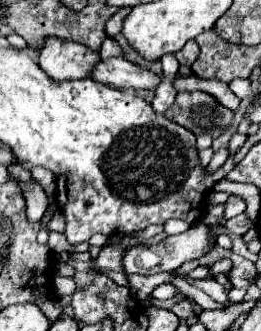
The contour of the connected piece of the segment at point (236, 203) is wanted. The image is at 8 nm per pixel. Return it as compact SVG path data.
M231 195L229 199L227 199L227 203L225 203L225 219L231 219L231 217L235 217L235 215L241 215L243 211L245 211L245 201L241 199L241 197L237 197L237 195Z

